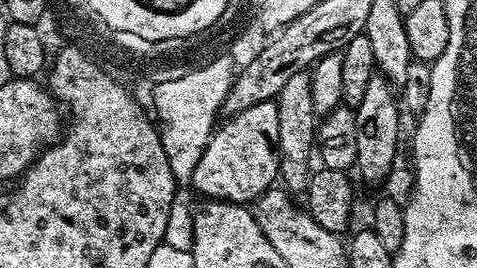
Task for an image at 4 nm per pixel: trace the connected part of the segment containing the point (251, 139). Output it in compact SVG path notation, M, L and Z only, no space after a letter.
M262 101L253 107L249 107L249 111L241 111L235 117L228 117L216 128L211 135L210 143L205 147L205 151L201 155L201 159L197 163L197 171L193 171L190 184L195 185L195 189L200 193L200 198L210 199L213 201L233 201L236 203L254 203L258 197L267 189L272 188L276 184L279 177L279 136L277 135L277 107L275 101Z

